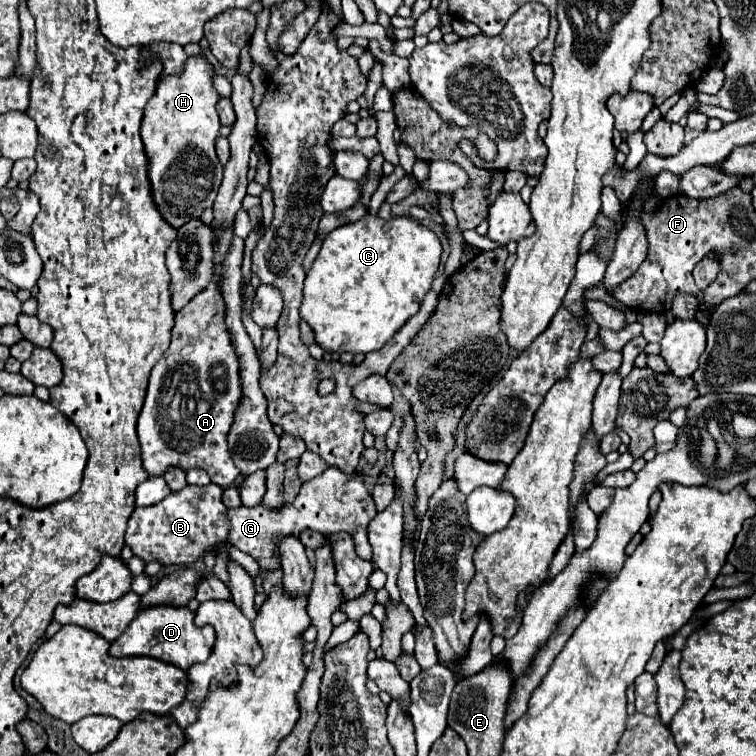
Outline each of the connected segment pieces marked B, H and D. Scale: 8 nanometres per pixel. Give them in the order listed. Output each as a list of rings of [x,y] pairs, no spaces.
[[[214,483],[206,487],[186,485],[184,489],[158,501],[158,505],[148,505],[146,509],[136,507],[128,521],[126,545],[130,545],[134,555],[146,563],[160,561],[164,565],[192,565],[204,551],[212,549],[220,541],[226,541],[226,535],[228,519],[222,503],[222,487]]]
[[[192,55],[182,65],[182,73],[160,77],[156,93],[150,97],[150,101],[144,107],[140,135],[150,161],[148,175],[152,183],[152,195],[162,217],[176,229],[182,227],[192,217],[200,217],[206,207],[212,207],[218,187],[222,183],[224,167],[216,157],[216,145],[214,145],[214,139],[220,135],[220,127],[222,127],[216,113],[216,103],[220,95],[214,89],[214,77],[216,77],[214,65],[202,55]]]
[[[148,607],[142,609],[128,629],[112,643],[112,657],[128,657],[128,655],[148,655],[166,663],[172,663],[180,669],[188,669],[194,663],[202,663],[208,659],[214,645],[214,628],[211,625],[196,627],[194,613],[188,607]]]

